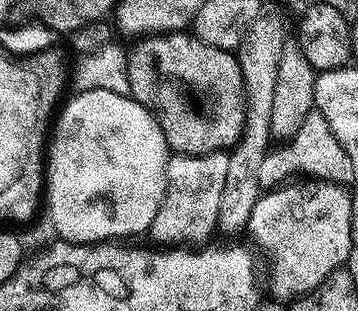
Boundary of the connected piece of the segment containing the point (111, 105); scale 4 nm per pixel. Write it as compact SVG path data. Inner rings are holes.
M93 90L73 97L57 111L58 123L50 138L50 163L46 166L44 206L50 209L50 222L58 233L55 235L63 242L130 240L133 234L145 235L166 191L166 165L172 153L160 124L129 94Z

